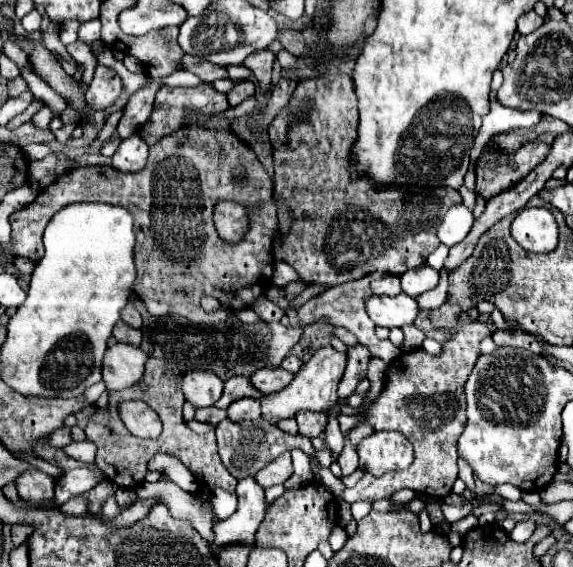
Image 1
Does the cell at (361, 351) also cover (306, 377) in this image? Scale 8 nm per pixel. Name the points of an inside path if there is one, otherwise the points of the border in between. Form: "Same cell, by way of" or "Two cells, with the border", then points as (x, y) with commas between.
Two cells, with the border (340, 399), (339, 397), (336, 397), (336, 389), (338, 388), (339, 382), (342, 380), (344, 371), (346, 370), (346, 363), (348, 358), (346, 354)

